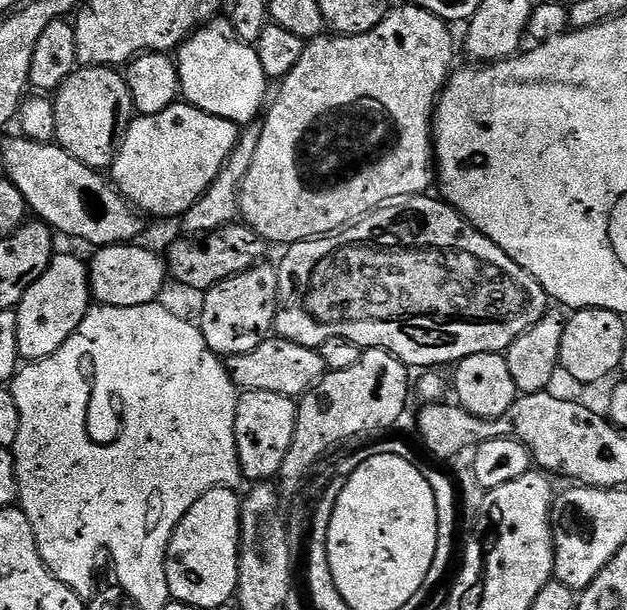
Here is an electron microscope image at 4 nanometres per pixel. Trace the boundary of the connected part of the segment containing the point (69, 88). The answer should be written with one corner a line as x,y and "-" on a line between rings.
80,66
54,92
56,113
54,142
77,157
81,165
96,169
110,168
125,128
133,118
131,94
126,78
114,67

